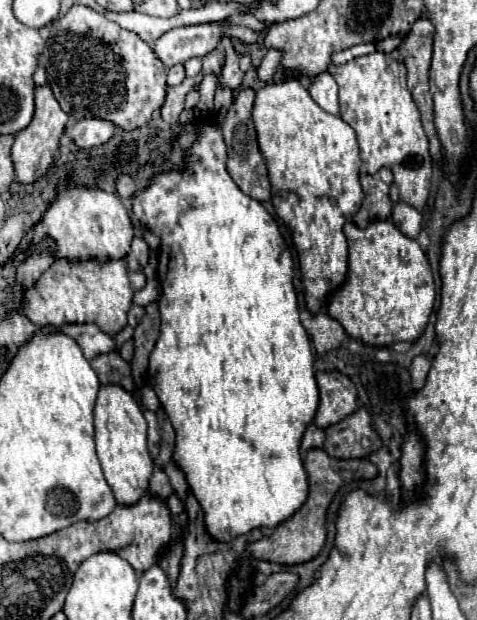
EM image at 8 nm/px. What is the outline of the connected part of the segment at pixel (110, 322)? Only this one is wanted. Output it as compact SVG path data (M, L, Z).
M57 259L41 279L25 291L23 313L37 327L63 327L69 323L97 323L109 335L117 335L127 325L127 311L131 307L133 289L129 285L127 267L123 259L107 261L67 261Z

